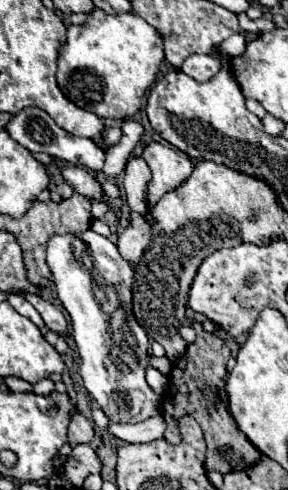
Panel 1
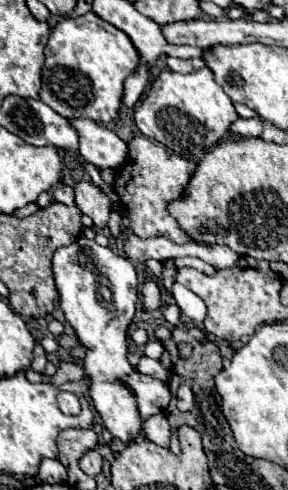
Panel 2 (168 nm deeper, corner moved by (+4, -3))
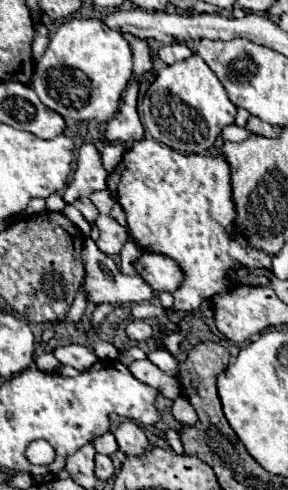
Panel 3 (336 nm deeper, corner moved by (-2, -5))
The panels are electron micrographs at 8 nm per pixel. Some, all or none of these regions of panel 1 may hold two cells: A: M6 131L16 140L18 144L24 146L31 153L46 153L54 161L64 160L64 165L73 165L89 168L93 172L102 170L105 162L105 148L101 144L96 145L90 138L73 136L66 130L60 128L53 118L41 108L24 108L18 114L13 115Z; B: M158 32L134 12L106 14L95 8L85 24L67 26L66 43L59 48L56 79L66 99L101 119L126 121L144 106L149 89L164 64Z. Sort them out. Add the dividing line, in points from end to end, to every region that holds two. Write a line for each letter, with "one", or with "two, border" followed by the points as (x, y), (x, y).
A: one
B: one

